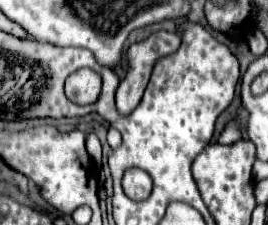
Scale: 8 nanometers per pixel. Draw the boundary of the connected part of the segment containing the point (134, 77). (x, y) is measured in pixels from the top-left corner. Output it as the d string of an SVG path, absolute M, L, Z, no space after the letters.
M157 31L157 33L151 33L145 41L133 43L129 47L127 51L129 73L119 83L117 93L115 93L115 105L117 105L119 115L127 117L139 105L155 61L159 57L175 53L179 45L181 45L181 37L177 33Z

